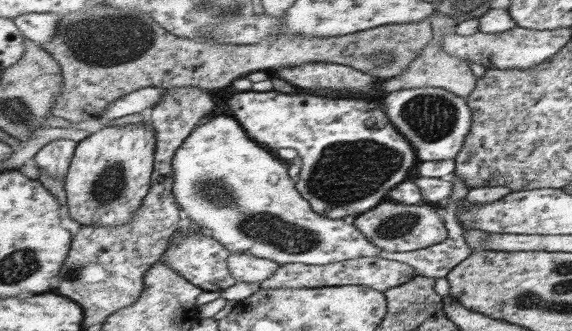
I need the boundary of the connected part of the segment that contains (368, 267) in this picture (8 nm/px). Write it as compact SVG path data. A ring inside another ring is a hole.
M357 257L344 261L330 262L324 265L308 265L305 263L285 263L278 266L269 278L259 282L260 289L282 288L311 288L311 287L336 287L354 284L374 288L384 293L387 289L402 285L410 281L415 275L413 267L399 261L380 257Z

